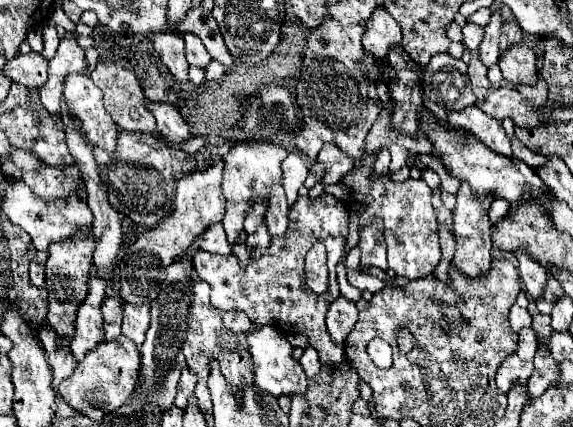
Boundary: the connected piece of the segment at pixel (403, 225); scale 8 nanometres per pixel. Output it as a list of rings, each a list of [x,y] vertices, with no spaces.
[[[385,83],[377,85],[379,99],[383,101],[383,113],[379,115],[379,121],[371,127],[371,133],[367,135],[367,149],[363,155],[363,163],[357,163],[351,173],[343,175],[343,183],[353,191],[357,203],[365,203],[365,211],[361,217],[361,227],[369,223],[371,217],[381,217],[385,221],[385,245],[387,245],[387,261],[389,269],[393,269],[397,275],[403,275],[407,279],[421,279],[427,277],[435,265],[441,259],[439,251],[439,231],[437,231],[437,217],[431,207],[431,189],[423,179],[408,178],[403,183],[393,183],[391,179],[375,177],[373,183],[369,183],[369,175],[373,173],[373,157],[377,151],[389,147],[389,143],[398,143],[406,147],[410,155],[432,154],[433,145],[427,141],[421,133],[417,137],[399,137],[399,133],[391,133],[387,129],[389,125],[389,87]]]

